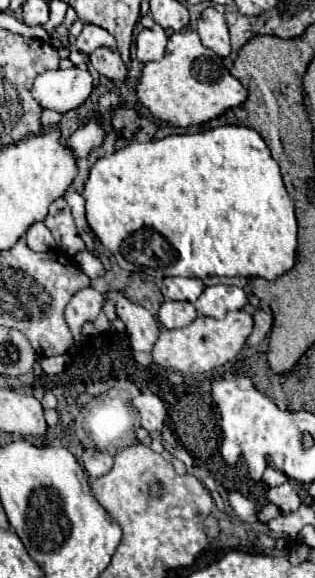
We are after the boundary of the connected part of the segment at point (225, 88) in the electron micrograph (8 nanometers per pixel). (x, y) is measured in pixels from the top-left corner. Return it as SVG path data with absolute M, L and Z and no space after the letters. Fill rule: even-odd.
M185 30L169 36L165 56L159 62L145 62L137 86L137 98L155 118L185 128L217 118L229 108L241 106L247 100L247 90L229 74L223 58L201 44L195 30Z

